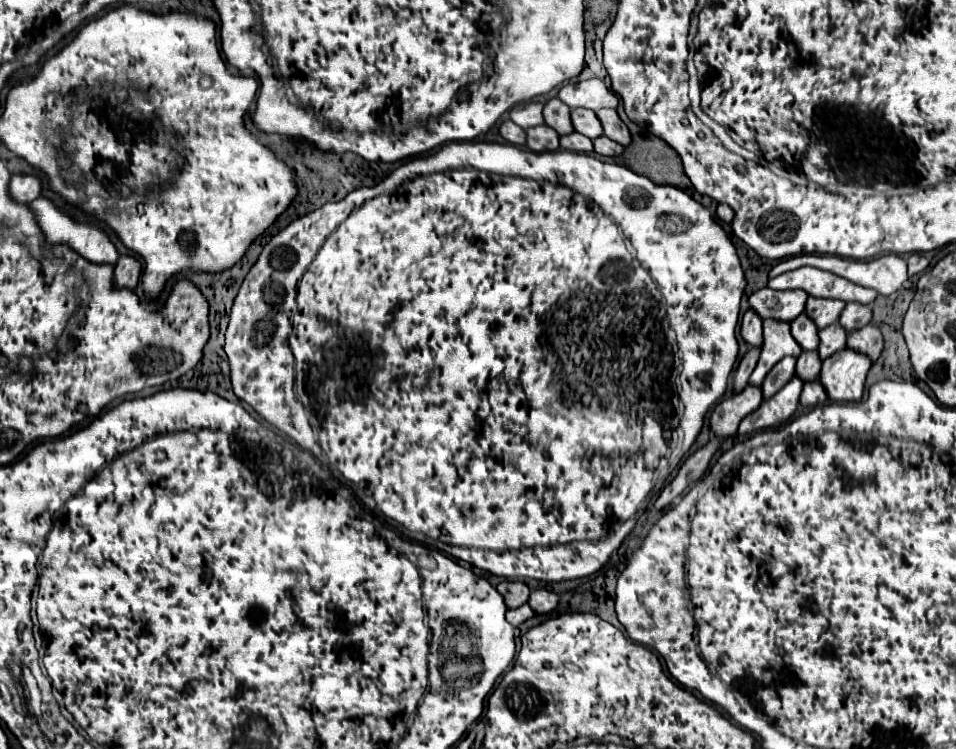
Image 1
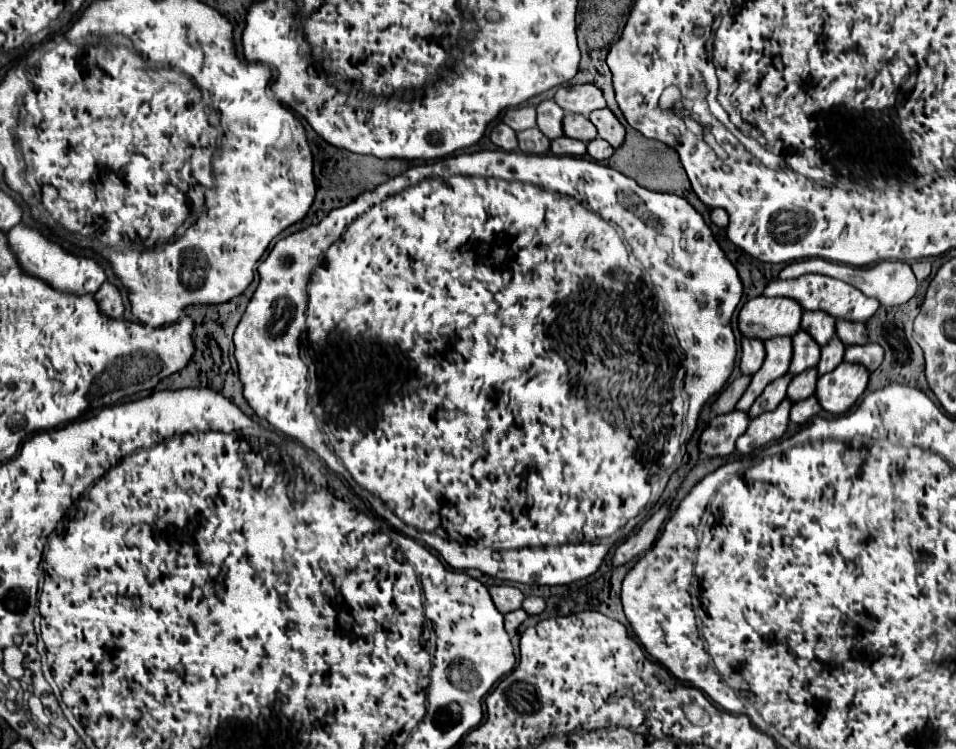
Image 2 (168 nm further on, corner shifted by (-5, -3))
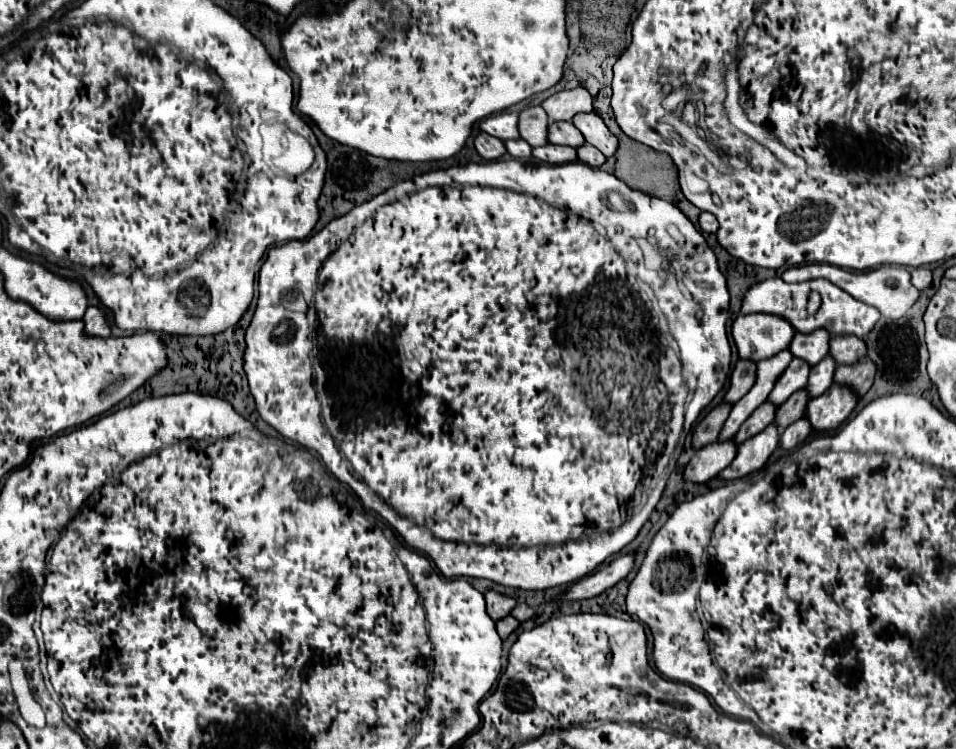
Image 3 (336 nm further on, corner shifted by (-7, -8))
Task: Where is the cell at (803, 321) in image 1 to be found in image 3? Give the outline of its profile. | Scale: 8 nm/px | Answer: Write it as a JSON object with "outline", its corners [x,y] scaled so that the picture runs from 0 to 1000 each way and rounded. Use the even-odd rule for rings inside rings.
{"outline":[[[829,479],[825,485],[825,490],[819,495],[819,501],[815,503],[815,509],[811,511],[811,517],[804,527],[804,535],[811,541],[821,538],[832,522],[836,522],[844,514],[846,495],[848,495],[846,485],[840,485],[840,479]]]}

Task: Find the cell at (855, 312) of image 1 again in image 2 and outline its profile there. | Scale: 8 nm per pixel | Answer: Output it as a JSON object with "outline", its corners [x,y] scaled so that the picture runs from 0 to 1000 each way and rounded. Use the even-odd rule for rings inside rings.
{"outline":[[[876,430],[873,446],[884,462],[907,459],[907,438],[901,430]]]}

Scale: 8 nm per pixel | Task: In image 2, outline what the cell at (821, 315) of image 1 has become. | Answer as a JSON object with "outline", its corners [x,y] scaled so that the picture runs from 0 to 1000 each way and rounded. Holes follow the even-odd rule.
{"outline":[[[840,419],[838,441],[846,443],[857,462],[863,462],[873,449],[873,427],[867,419]]]}

